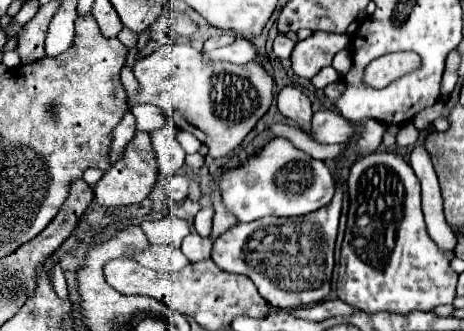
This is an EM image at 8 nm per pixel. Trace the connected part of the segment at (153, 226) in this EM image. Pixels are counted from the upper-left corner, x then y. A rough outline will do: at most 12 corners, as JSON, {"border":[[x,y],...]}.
{"border":[[177,216],[143,222],[151,244],[181,244],[189,224]]}

